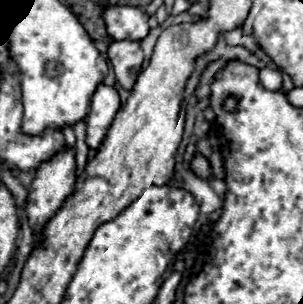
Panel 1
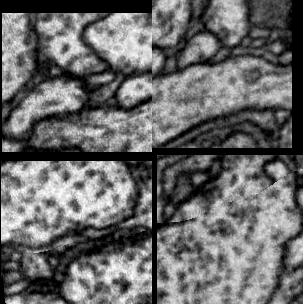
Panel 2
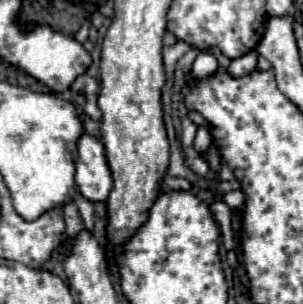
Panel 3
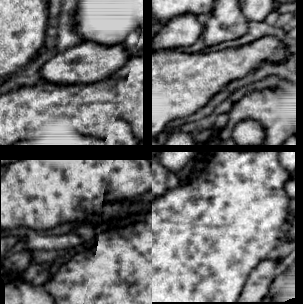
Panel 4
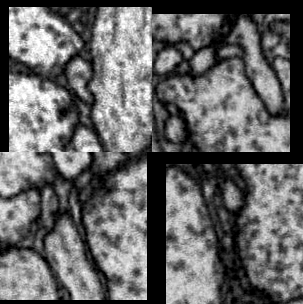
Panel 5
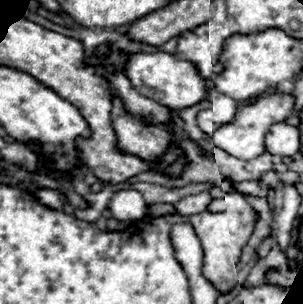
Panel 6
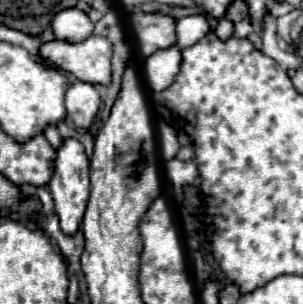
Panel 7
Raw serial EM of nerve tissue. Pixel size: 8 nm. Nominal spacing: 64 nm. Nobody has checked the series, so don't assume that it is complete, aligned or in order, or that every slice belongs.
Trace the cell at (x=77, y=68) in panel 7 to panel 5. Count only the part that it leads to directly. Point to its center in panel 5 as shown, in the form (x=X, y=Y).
(x=80, y=73)

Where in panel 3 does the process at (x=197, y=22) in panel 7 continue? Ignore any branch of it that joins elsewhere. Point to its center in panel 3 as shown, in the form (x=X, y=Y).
(x=205, y=66)

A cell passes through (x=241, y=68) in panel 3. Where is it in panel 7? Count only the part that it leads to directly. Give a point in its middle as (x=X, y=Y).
(x=225, y=31)

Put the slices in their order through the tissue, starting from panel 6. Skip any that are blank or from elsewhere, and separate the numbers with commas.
6, 7, 4, 1, 2, 3, 5

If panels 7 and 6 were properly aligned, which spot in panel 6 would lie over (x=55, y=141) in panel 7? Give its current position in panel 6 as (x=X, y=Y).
(x=197, y=82)

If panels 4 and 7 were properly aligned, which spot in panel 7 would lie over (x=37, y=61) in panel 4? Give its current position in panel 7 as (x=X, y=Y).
(x=59, y=245)

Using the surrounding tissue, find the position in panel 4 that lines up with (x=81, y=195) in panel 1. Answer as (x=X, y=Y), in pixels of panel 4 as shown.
(x=86, y=96)

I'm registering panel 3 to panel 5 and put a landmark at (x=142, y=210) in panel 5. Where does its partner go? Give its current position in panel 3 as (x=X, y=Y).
(x=166, y=238)

